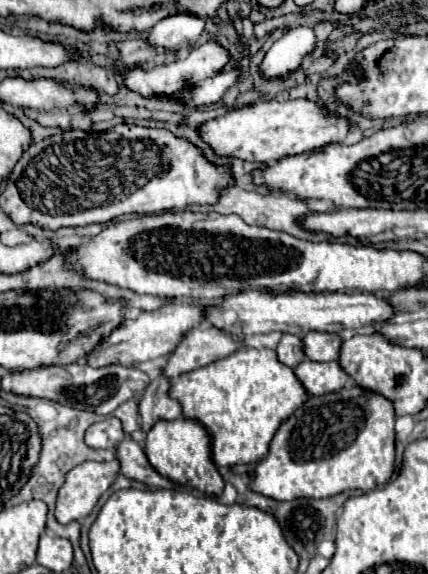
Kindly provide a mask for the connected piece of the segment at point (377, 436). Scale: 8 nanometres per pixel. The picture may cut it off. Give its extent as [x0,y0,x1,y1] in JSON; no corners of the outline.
[252,384,396,500]

